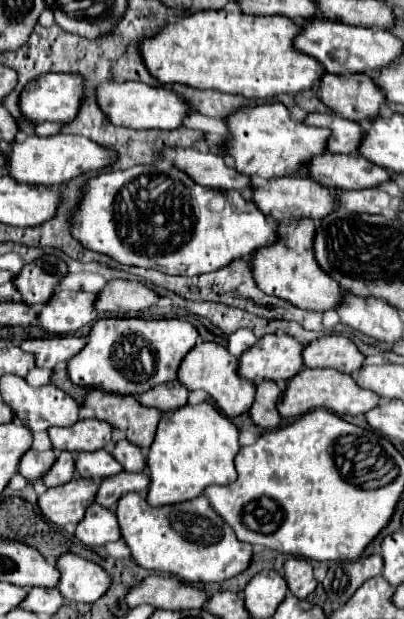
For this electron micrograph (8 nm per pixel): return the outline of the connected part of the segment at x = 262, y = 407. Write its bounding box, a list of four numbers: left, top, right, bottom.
[249,382,283,428]

